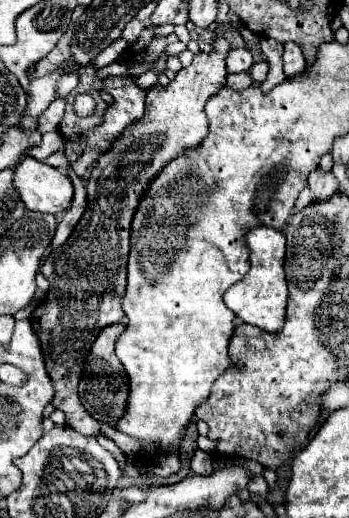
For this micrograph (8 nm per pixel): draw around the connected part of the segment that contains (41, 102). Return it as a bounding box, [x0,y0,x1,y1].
[26,71,69,117]

